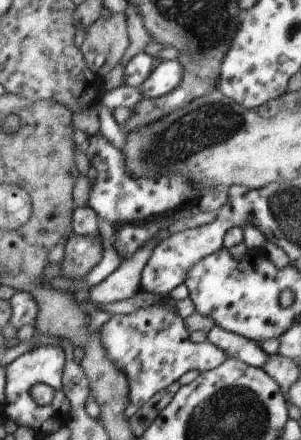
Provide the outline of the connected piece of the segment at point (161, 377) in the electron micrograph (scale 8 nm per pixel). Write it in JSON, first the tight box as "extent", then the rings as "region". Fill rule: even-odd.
{"extent":[100,295,228,406],"region":[[[168,295],[160,296],[164,304],[139,308],[129,314],[114,314],[100,328],[100,340],[110,362],[120,368],[128,380],[131,403],[142,406],[157,392],[178,381],[188,370],[207,371],[228,360],[228,354],[211,341],[190,341],[184,318],[177,313],[176,302]]]}

